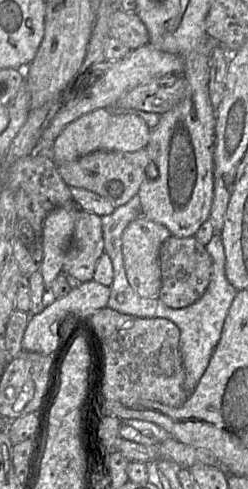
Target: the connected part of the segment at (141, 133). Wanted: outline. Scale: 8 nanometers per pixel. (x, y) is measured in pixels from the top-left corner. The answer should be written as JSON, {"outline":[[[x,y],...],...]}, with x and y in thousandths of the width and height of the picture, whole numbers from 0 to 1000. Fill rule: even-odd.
{"outline":[[[407,221],[351,231],[270,256],[214,297],[214,327],[230,339],[379,309],[548,311],[597,297],[609,262],[548,233],[496,233]]]}

